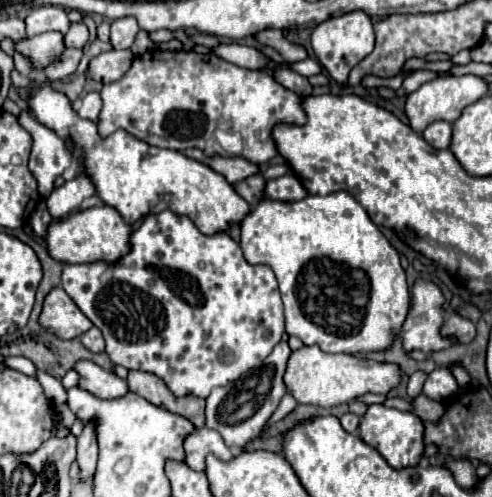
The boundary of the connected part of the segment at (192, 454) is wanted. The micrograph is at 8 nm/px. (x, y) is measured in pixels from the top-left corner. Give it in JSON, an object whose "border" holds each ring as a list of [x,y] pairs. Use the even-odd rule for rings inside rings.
{"border":[[[200,428],[194,430],[194,434],[186,436],[184,440],[184,450],[186,450],[186,464],[196,470],[196,472],[204,472],[206,470],[206,456],[214,454],[216,458],[228,462],[234,458],[232,450],[224,444],[222,436],[216,430],[210,428]]]}

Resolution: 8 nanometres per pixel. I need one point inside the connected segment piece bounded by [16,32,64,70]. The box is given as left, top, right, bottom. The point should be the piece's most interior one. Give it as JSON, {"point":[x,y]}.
{"point":[40,49]}

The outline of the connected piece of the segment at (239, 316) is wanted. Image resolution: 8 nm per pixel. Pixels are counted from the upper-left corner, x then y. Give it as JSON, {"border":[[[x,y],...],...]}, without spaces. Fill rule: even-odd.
{"border":[[[164,210],[160,214],[148,216],[132,234],[130,238],[132,250],[128,256],[118,260],[116,264],[106,264],[106,262],[94,262],[94,264],[66,264],[64,274],[62,274],[62,286],[68,292],[68,296],[74,300],[74,304],[86,314],[86,318],[100,328],[104,340],[106,340],[106,354],[114,364],[120,364],[128,370],[140,370],[140,372],[152,372],[158,378],[166,382],[166,386],[172,390],[174,396],[198,396],[198,398],[208,398],[212,388],[216,386],[228,386],[230,382],[242,378],[242,374],[250,372],[254,366],[260,366],[262,360],[270,354],[270,350],[280,342],[280,336],[284,332],[284,306],[278,290],[278,282],[274,278],[274,272],[270,266],[264,264],[250,264],[240,246],[226,234],[216,234],[216,236],[204,236],[186,216],[178,216],[170,210]]]}

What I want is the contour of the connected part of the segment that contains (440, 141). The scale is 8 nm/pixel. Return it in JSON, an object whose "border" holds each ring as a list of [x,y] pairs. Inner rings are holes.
{"border":[[[434,122],[422,132],[422,136],[434,148],[448,148],[450,146],[450,136],[452,136],[452,126],[448,122]]]}

